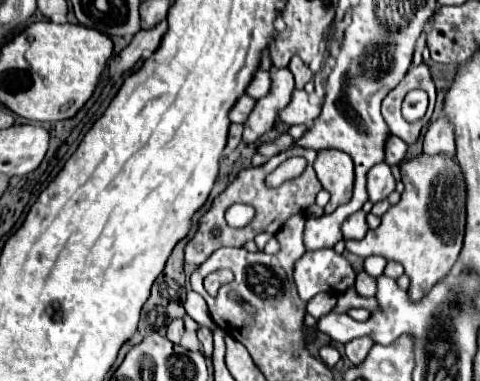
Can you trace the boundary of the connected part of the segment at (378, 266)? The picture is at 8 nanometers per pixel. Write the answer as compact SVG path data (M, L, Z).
M368 256L364 260L364 272L374 276L374 278L384 272L384 266L386 266L386 260L382 256Z

